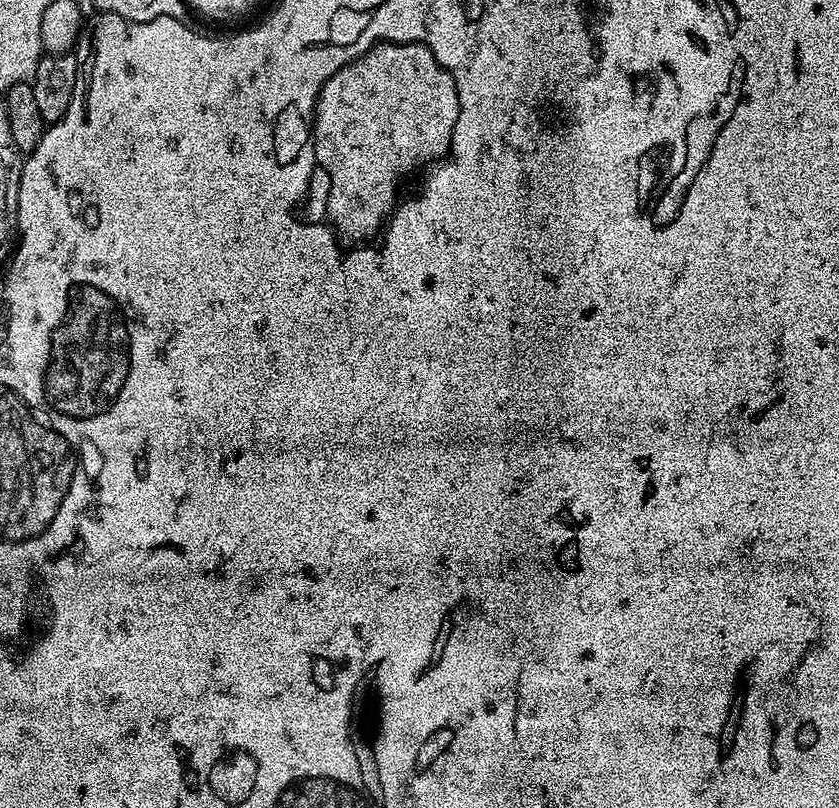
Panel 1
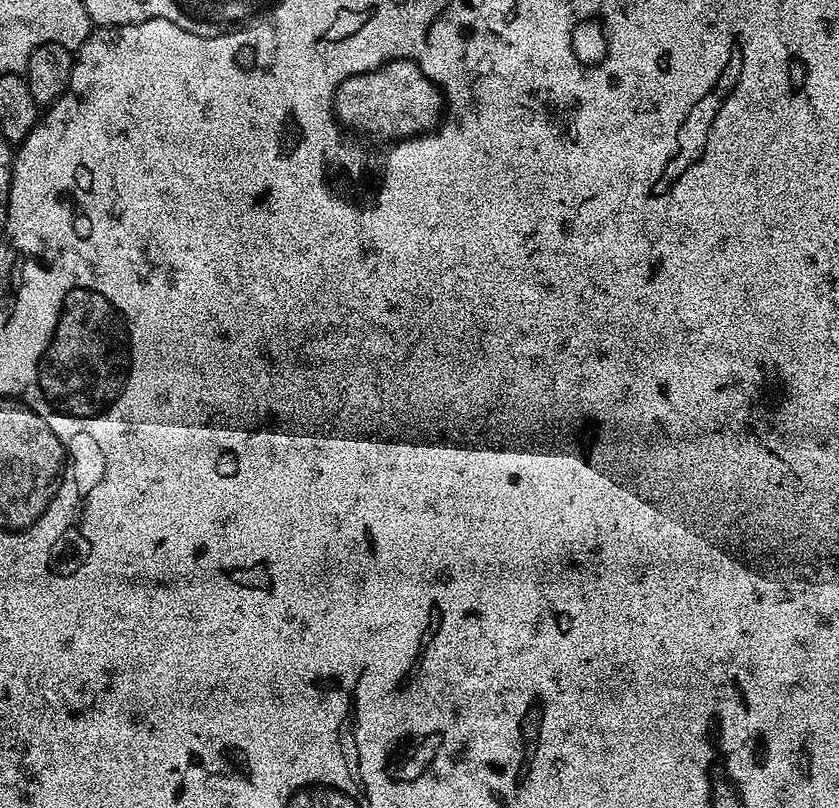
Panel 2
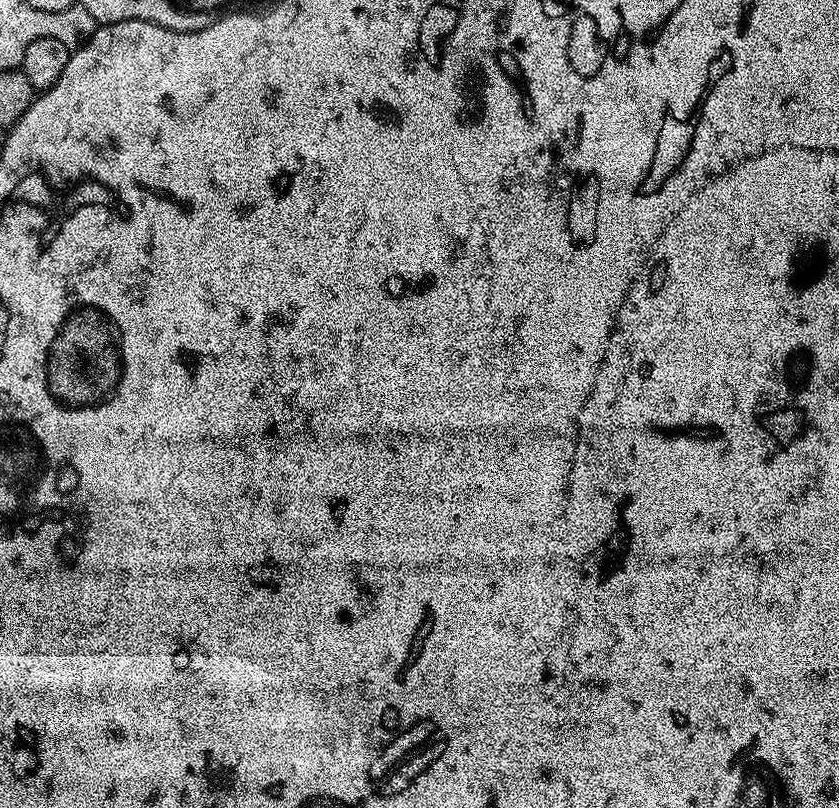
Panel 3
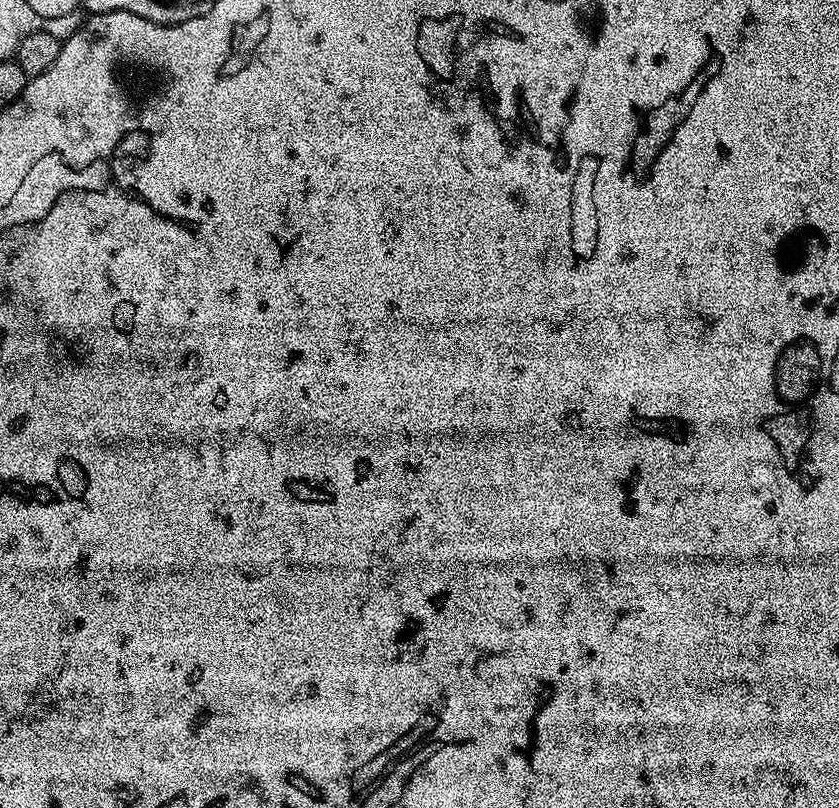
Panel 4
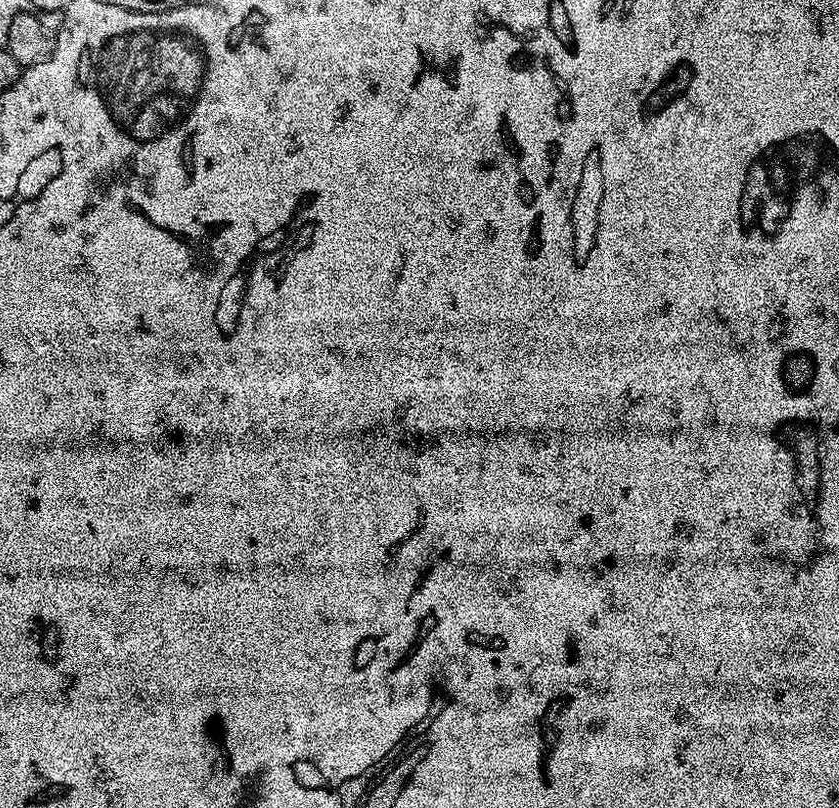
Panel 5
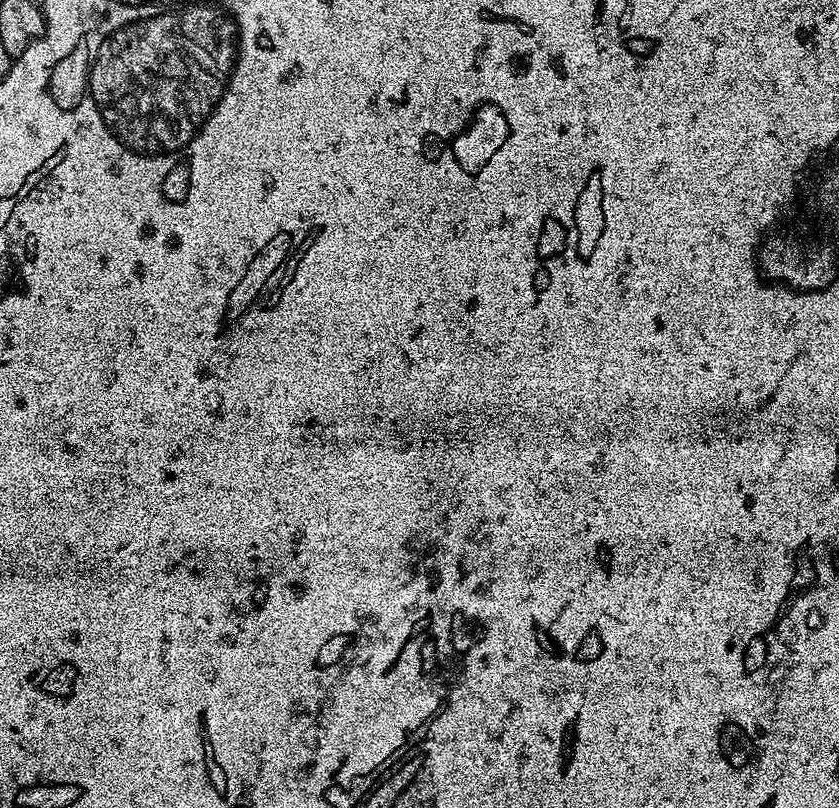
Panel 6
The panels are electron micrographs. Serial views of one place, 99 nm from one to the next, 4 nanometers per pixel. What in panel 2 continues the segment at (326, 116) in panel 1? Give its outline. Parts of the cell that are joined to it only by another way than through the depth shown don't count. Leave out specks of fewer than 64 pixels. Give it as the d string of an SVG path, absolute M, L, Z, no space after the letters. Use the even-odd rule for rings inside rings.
M393 58L373 72L359 72L358 75L343 80L336 92L334 111L337 121L345 129L364 128L364 132L376 132L376 136L404 136L404 132L428 128L428 124L436 120L436 108L440 108L440 100L436 100L436 95L439 93L441 89L426 78L426 74L422 74L414 61Z

